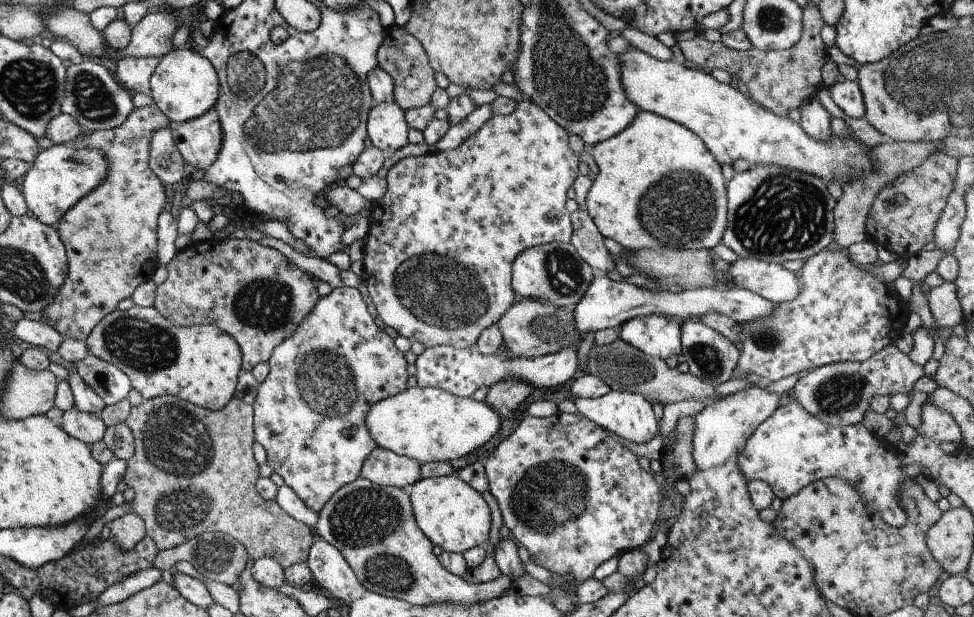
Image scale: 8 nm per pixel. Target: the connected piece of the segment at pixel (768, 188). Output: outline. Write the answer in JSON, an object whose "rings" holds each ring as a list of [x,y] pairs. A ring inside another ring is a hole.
{"rings":[[[757,164],[743,172],[735,173],[727,182],[726,227],[721,242],[741,259],[763,260],[781,264],[785,260],[807,259],[817,252],[831,247],[833,240],[833,209],[836,201],[827,191],[826,183],[791,168],[775,164]]]}

